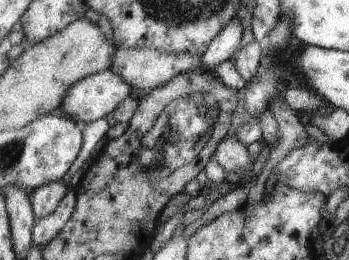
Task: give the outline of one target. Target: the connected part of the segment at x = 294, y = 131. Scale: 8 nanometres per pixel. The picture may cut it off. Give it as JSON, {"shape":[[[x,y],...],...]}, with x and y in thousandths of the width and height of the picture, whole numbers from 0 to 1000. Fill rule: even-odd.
{"shape":[[[802,377],[785,392],[771,415],[779,438],[791,446],[791,469],[799,477],[797,546],[774,562],[771,608],[762,615],[751,662],[734,700],[716,715],[711,731],[708,777],[731,785],[748,773],[756,754],[756,723],[765,685],[779,669],[779,654],[842,577],[842,569],[865,569],[888,546],[883,512],[871,481],[854,462],[848,435]]]}

